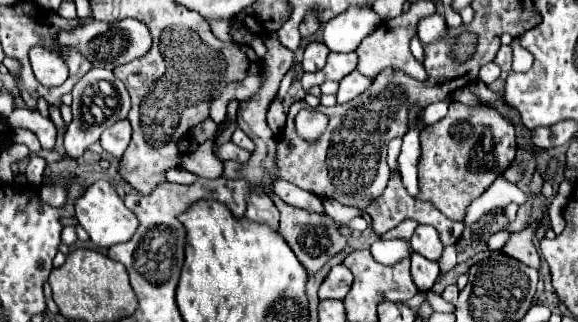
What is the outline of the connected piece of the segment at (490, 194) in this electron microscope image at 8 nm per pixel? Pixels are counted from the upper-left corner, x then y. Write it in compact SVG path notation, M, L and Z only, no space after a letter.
M500 174L494 184L478 198L470 204L468 208L468 216L466 216L466 226L478 222L478 218L484 214L484 212L490 212L494 208L500 208L500 206L508 206L510 202L516 202L516 204L524 204L526 202L526 194L512 182L506 180L504 174Z

